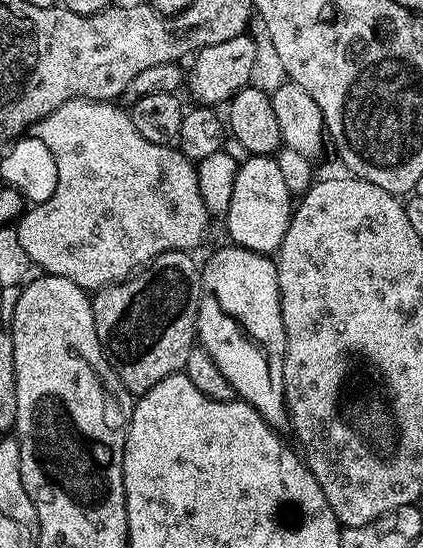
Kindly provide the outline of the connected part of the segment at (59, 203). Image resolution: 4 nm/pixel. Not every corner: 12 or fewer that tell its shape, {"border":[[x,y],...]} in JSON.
{"border":[[115,101],[33,128],[57,187],[17,223],[88,293],[209,231],[196,164]]}

